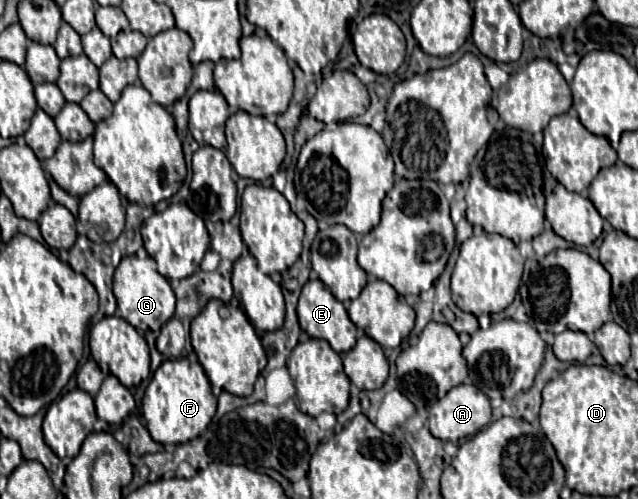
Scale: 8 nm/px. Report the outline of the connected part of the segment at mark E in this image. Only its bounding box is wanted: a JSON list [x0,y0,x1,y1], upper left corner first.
[297,280,357,352]

